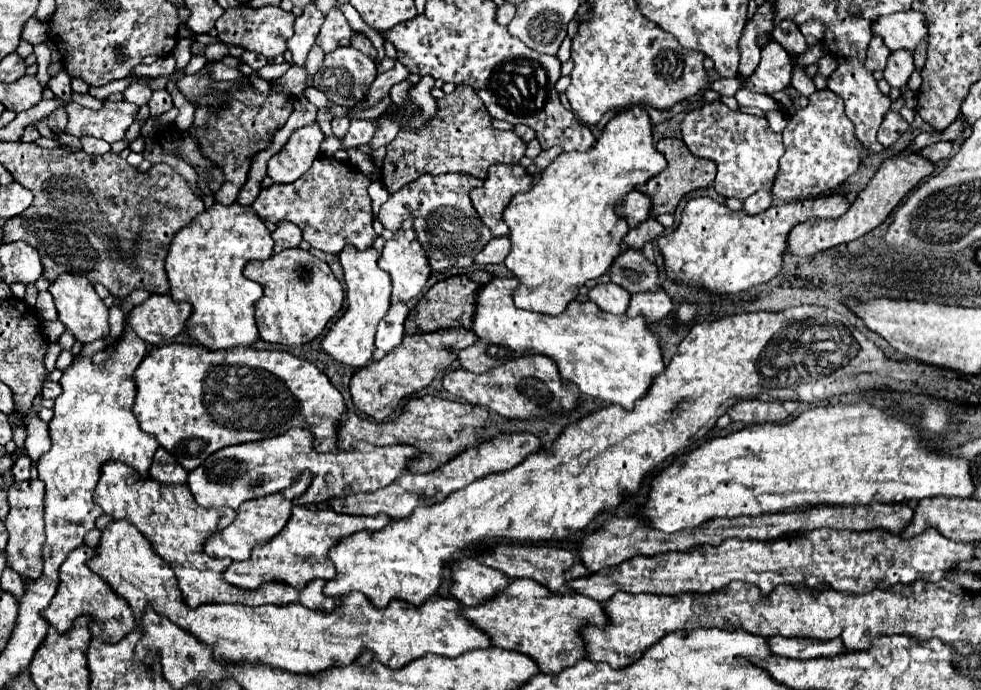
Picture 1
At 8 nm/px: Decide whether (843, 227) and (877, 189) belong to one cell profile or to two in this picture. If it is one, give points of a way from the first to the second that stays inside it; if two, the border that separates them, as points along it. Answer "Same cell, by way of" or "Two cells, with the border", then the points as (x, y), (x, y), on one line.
Same cell, by way of (850, 216), (859, 206)

